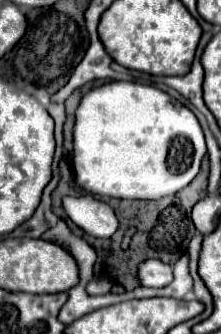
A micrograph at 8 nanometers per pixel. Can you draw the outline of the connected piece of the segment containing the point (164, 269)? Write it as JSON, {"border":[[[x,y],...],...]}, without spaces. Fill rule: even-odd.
{"border":[[[158,259],[142,261],[138,265],[138,281],[142,287],[166,287],[172,281],[172,267]]]}

